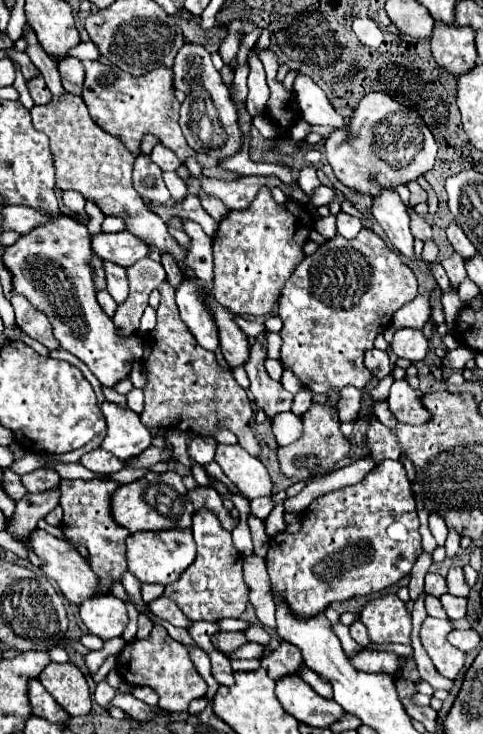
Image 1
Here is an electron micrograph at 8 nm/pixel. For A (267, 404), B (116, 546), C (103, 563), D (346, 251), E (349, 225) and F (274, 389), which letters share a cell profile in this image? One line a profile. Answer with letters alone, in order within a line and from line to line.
A F
B C
D
E

